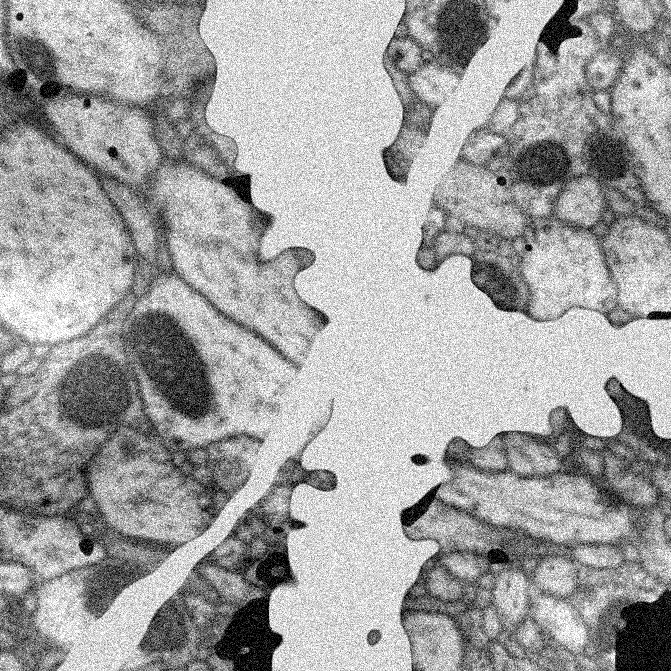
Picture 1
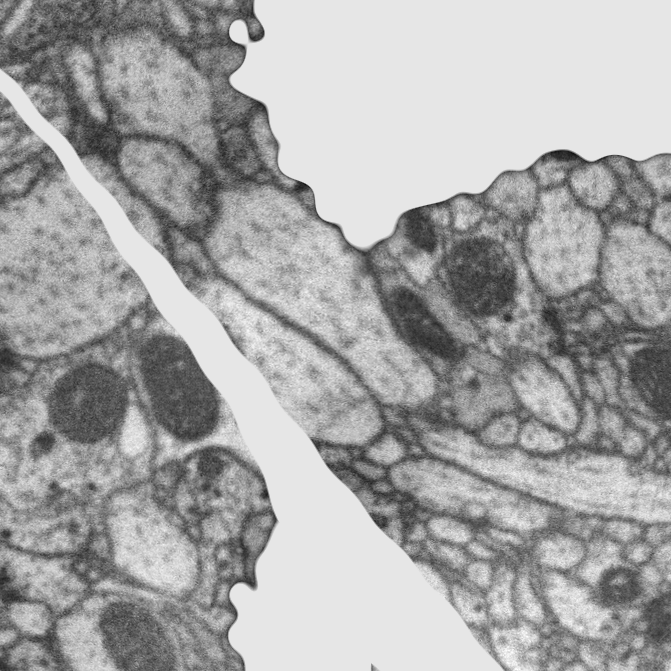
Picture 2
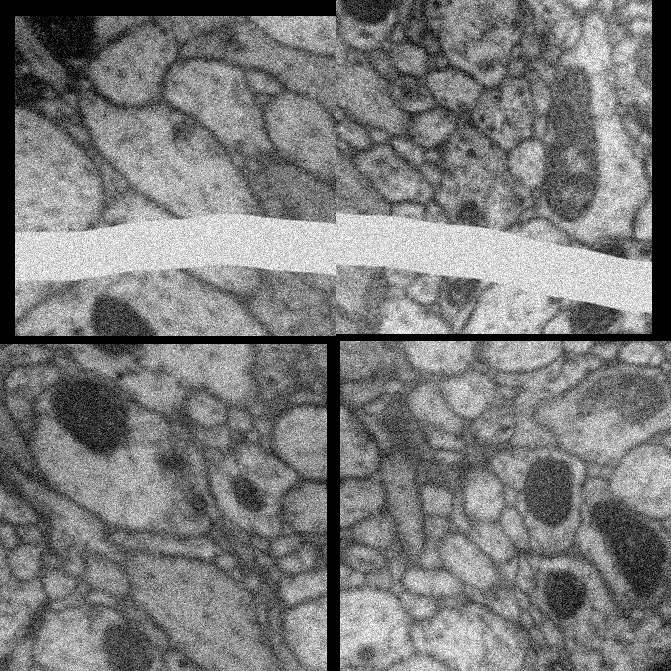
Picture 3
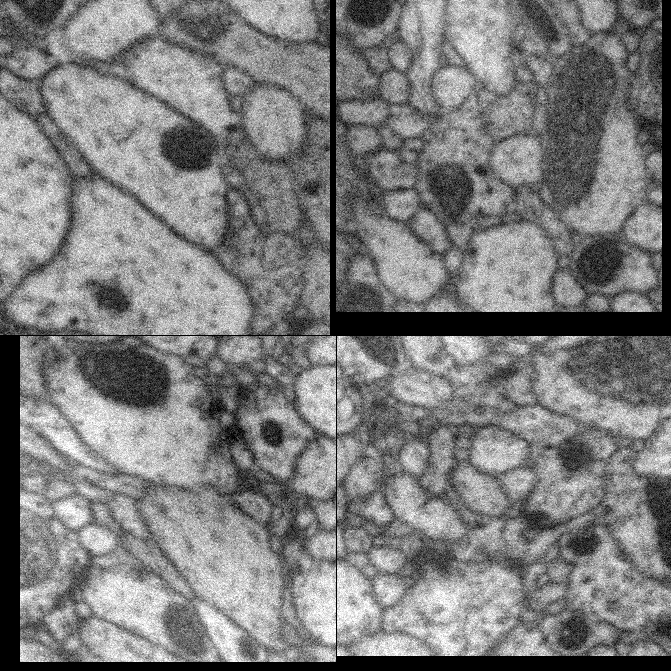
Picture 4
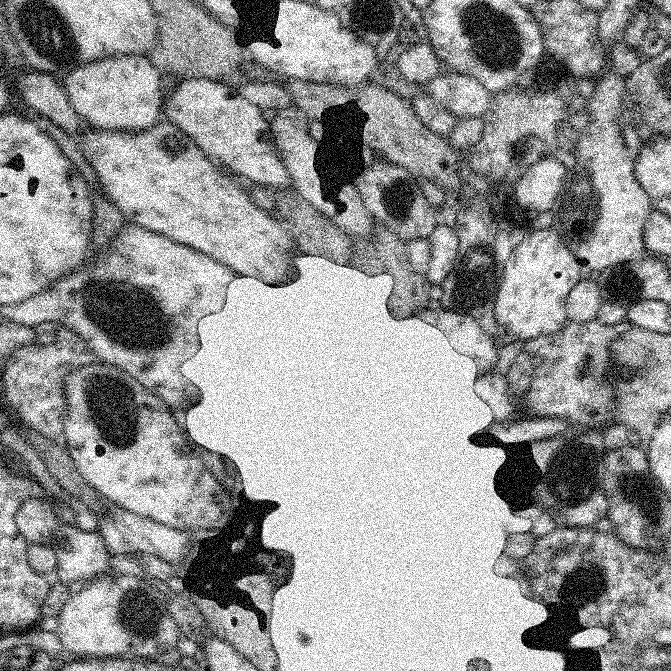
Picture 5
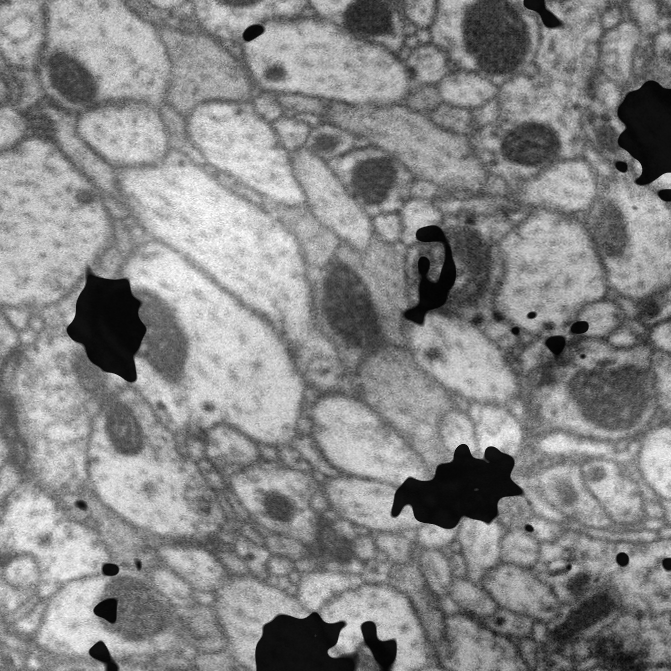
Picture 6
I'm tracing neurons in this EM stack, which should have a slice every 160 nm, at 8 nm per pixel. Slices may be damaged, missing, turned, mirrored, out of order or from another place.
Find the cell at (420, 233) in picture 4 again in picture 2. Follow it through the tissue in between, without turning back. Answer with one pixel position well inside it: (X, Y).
(465, 215)

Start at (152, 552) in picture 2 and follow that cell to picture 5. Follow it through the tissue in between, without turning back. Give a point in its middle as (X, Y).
(125, 441)

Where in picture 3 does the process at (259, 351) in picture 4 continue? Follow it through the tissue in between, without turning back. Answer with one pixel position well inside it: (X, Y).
(206, 411)

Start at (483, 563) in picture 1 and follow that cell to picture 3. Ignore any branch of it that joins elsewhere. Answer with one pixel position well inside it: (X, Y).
(437, 502)

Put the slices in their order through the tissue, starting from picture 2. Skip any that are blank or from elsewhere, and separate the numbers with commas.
2, 1, 6, 5, 3, 4

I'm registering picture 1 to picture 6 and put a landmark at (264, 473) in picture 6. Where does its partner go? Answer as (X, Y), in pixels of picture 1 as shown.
(289, 473)

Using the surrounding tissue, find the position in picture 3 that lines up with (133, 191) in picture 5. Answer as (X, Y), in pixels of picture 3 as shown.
(150, 182)

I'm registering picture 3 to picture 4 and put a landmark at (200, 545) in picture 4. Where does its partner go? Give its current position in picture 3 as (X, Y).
(153, 578)

